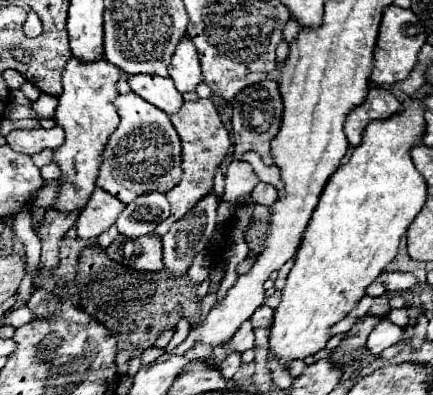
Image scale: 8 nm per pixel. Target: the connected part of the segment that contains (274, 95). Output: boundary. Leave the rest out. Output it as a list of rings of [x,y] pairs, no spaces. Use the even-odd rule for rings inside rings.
[[[262,81],[262,83],[254,83],[254,85],[242,89],[234,97],[234,117],[232,117],[234,159],[242,161],[242,155],[246,151],[254,151],[262,157],[262,161],[266,165],[272,165],[270,141],[276,137],[280,123],[282,123],[282,99],[280,99],[276,81]]]

